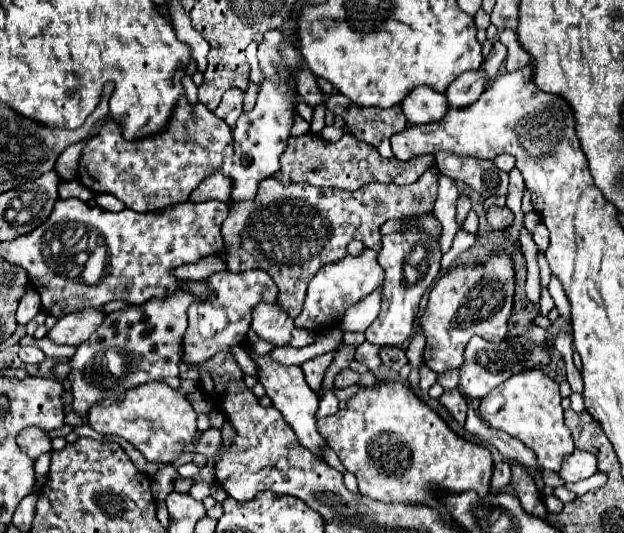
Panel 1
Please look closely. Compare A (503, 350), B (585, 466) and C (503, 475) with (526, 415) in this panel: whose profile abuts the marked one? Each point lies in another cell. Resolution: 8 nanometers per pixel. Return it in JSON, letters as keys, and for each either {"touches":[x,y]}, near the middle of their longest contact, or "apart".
{"A":{"touches":[509,378]},"B":{"touches":[564,459]},"C":"apart"}

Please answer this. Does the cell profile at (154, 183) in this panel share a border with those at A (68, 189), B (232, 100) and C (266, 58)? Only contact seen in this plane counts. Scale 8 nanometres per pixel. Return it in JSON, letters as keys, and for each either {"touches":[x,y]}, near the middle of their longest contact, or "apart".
{"A":{"touches":[85,186]},"B":{"touches":[222,119]},"C":{"touches":[232,146]}}

